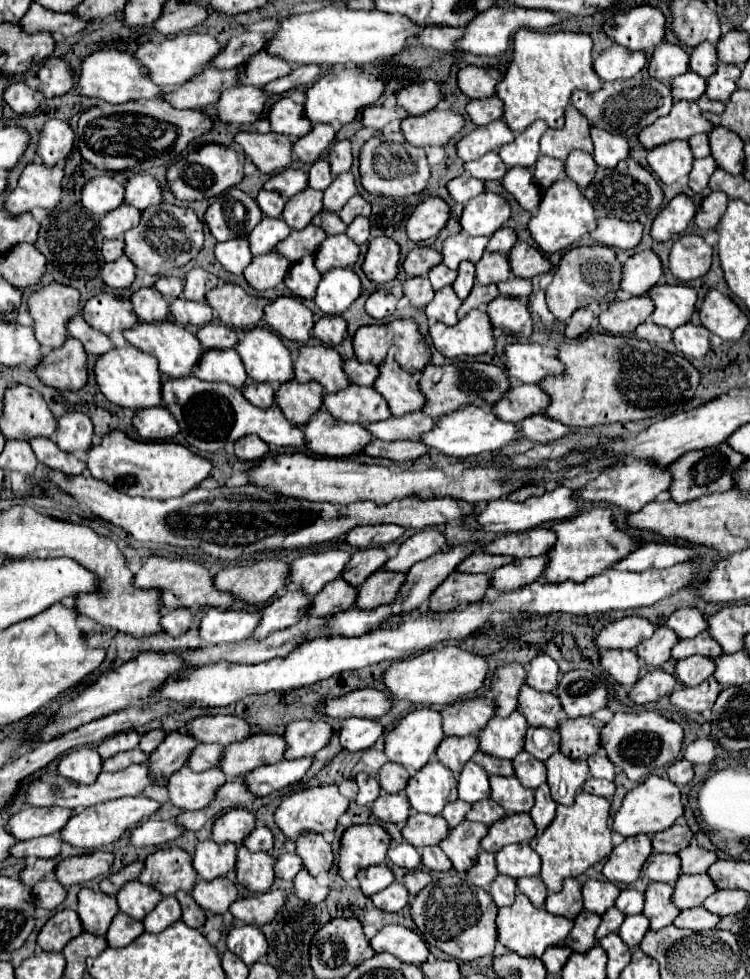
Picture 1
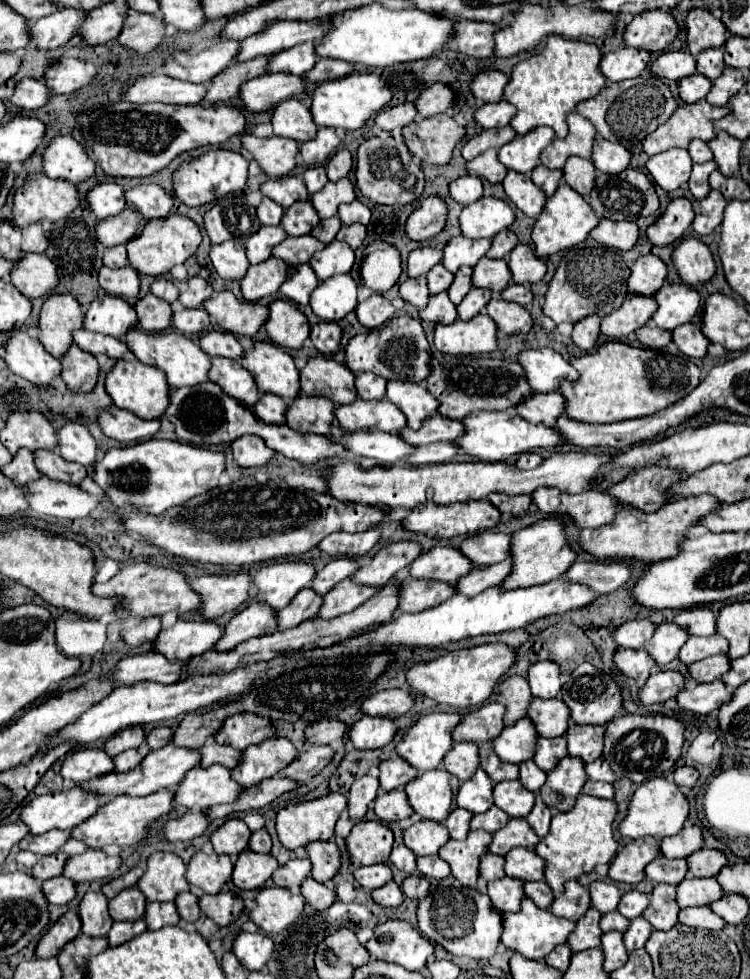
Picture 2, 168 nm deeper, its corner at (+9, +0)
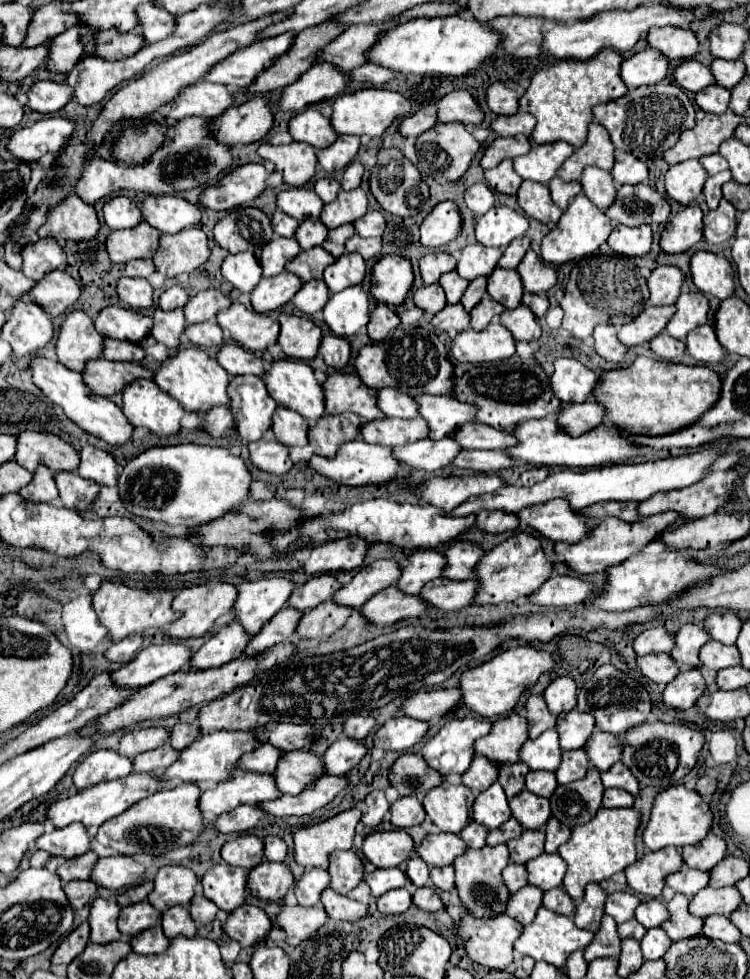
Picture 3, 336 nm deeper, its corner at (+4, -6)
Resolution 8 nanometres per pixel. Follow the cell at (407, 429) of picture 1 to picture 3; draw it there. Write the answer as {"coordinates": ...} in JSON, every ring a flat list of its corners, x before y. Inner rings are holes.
{"coordinates":[[472,422,462,426,454,440,464,450,508,450,508,446,516,446,516,438,512,438,512,432,496,430,492,426,484,426,482,422]]}

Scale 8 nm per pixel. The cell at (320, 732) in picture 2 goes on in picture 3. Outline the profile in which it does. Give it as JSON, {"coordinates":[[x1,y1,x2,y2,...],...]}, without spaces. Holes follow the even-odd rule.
{"coordinates":[[352,716,346,720,342,736,348,738,366,738,374,728,376,728,376,718,374,716]]}

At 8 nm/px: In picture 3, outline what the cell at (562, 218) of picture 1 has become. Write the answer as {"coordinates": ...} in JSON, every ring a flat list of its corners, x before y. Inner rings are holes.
{"coordinates":[[578,194,578,198,574,198,572,204,562,214,556,228,544,236,542,258,548,264,564,264,591,256,608,240,610,232,612,232,612,220,600,208,596,208,584,194]]}

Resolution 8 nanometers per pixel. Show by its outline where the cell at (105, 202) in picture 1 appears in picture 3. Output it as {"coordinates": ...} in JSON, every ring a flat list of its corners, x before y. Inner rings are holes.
{"coordinates":[[116,196,104,206,104,218,112,230,134,228,142,222,142,212,134,200,126,196]]}

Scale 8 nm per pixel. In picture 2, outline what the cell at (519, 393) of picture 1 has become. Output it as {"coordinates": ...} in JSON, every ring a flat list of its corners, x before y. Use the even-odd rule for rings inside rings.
{"coordinates":[[559,392,551,394,539,394,531,396,531,400,525,400,523,404,517,404,517,412,525,418,531,420,531,424,543,424,543,426,553,426,555,420,563,414,563,396]]}

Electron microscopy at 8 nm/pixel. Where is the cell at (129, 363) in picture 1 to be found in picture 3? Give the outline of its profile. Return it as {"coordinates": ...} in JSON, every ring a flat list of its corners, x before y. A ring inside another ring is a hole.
{"coordinates":[[138,378,122,392,124,414,132,426,142,426,160,438,180,432,180,418,184,410,180,402,164,394,156,382]]}

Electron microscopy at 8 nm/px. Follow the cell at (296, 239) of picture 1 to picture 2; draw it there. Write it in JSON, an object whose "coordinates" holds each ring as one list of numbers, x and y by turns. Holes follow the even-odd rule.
{"coordinates":[[307,234,307,236,287,236,281,244,277,244,275,248,273,248,273,256,275,258,281,258,281,260,285,260,287,264,291,264,291,266,297,266,297,264,303,264,303,262,309,262,309,258,317,252,317,250,321,250,325,244,323,242,319,242,319,240,315,240,311,234]]}

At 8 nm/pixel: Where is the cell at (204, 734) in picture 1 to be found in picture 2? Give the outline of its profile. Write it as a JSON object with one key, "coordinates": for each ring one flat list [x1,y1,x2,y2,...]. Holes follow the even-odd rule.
{"coordinates":[[239,712,223,720,219,732,213,736,219,744,227,744,227,746,243,750,251,744,259,744,271,738,273,734,275,734,275,728,271,720,265,720,251,712]]}

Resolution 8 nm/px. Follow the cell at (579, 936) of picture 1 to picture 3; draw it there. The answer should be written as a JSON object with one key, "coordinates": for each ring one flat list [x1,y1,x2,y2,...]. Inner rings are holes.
{"coordinates":[[610,916,602,918,600,930,596,932,592,944,584,950,584,958,588,962,596,960,596,958,618,958,620,956,620,936,616,932,616,922]]}

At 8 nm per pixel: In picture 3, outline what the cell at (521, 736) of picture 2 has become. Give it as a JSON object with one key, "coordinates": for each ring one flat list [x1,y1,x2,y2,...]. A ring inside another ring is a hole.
{"coordinates":[[546,730,538,740,528,740,520,750,522,762,532,770,556,770,560,766,562,748,556,730]]}

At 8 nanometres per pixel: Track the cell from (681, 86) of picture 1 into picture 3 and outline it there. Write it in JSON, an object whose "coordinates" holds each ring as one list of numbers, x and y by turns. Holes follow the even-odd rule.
{"coordinates":[[708,86,706,90,696,94,696,104,704,110,704,112,712,112,712,114,724,114,728,110,728,102,730,102,730,90,726,90,724,86]]}

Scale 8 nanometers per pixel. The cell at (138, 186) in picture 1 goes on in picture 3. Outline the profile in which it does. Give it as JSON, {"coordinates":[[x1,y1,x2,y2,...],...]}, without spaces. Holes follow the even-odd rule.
{"coordinates":[[148,196,142,202,144,220,164,234,176,234,184,228,198,226,200,208,178,196]]}

